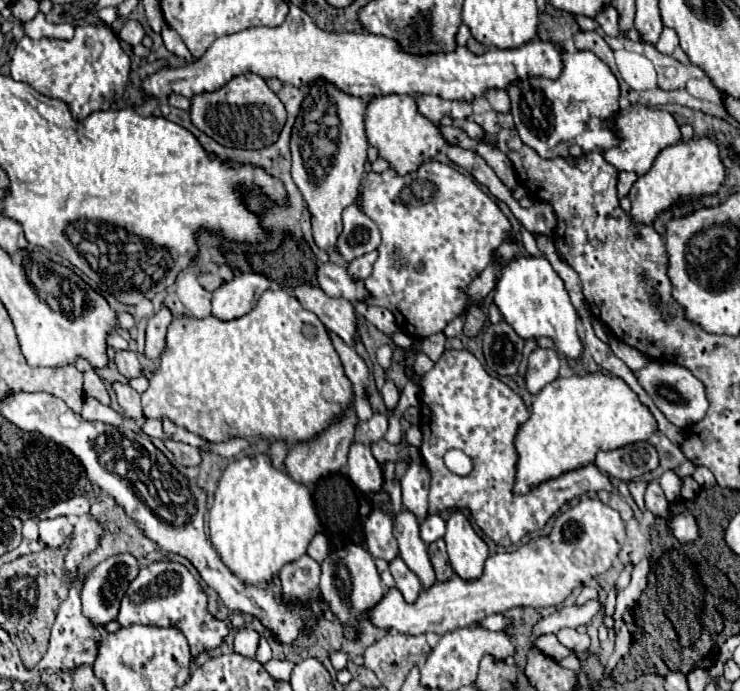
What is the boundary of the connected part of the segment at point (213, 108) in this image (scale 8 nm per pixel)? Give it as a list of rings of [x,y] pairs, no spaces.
[[[244,73],[236,75],[236,79],[228,81],[218,91],[208,95],[196,95],[192,99],[190,109],[192,123],[218,141],[224,147],[238,147],[238,149],[264,149],[278,141],[278,135],[286,123],[286,109],[278,95],[266,85],[260,75]]]

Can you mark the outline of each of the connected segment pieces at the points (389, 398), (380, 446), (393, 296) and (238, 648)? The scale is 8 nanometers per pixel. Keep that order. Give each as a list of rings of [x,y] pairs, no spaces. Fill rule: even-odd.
[[[386,381],[386,383],[384,383],[380,395],[382,395],[382,399],[384,399],[384,403],[386,403],[388,409],[394,409],[394,405],[396,405],[398,399],[400,399],[400,391],[398,391],[398,387],[396,387],[392,381]]]
[[[380,439],[376,443],[372,443],[372,453],[376,457],[378,463],[384,463],[384,461],[396,461],[396,459],[402,459],[402,457],[410,457],[410,459],[416,459],[418,457],[418,449],[412,447],[412,445],[390,445],[386,439]]]
[[[424,161],[422,169],[408,175],[398,175],[394,167],[388,167],[384,173],[368,171],[362,183],[360,201],[362,211],[374,219],[382,233],[382,243],[378,247],[378,259],[374,261],[372,275],[364,279],[364,287],[370,295],[364,303],[392,311],[398,327],[414,339],[426,339],[444,331],[444,327],[468,305],[464,289],[472,279],[476,279],[476,275],[480,275],[480,271],[488,267],[492,251],[500,247],[504,235],[512,229],[508,217],[476,185],[474,179],[440,161]]]
[[[240,627],[234,633],[234,651],[244,657],[254,657],[258,647],[258,633],[248,627]]]

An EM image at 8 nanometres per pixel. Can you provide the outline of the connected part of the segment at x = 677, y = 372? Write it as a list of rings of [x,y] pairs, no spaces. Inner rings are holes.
[[[650,361],[644,369],[640,369],[636,373],[640,385],[644,387],[644,391],[652,397],[652,401],[658,405],[658,409],[668,417],[670,423],[674,423],[680,429],[688,429],[694,423],[702,421],[710,401],[706,397],[706,389],[704,383],[700,379],[696,379],[692,375],[692,371],[688,371],[682,365],[676,363],[668,363],[668,361]]]

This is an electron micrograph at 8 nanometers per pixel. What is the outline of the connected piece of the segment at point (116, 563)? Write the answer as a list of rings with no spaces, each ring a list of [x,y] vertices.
[[[130,553],[108,557],[100,565],[96,565],[86,575],[86,581],[84,581],[84,587],[82,587],[82,607],[84,607],[84,615],[88,615],[88,619],[92,619],[92,623],[96,623],[100,627],[104,627],[108,621],[116,619],[118,609],[120,609],[120,601],[124,597],[124,589],[130,585],[130,581],[136,579],[138,571],[140,571],[140,563]]]

